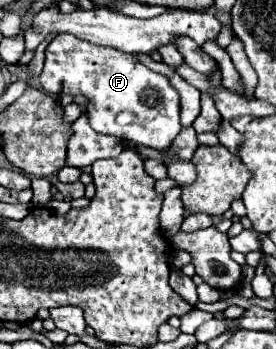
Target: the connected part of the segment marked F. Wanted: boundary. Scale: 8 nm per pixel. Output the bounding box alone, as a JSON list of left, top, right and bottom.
[40,33,196,185]

